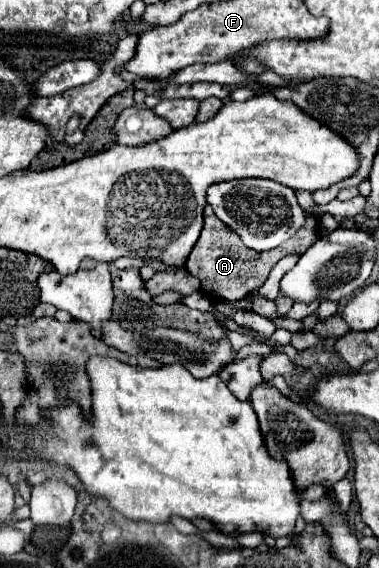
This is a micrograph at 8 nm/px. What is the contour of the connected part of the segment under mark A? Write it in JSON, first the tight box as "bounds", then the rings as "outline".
{"bounds":[186,205,320,301],"outline":[[[206,205],[206,209],[204,209],[202,237],[194,245],[194,249],[192,249],[192,253],[190,253],[188,261],[186,261],[186,269],[188,269],[190,275],[194,275],[194,277],[200,279],[200,289],[208,297],[236,301],[236,299],[242,299],[244,295],[256,291],[266,281],[266,277],[270,275],[272,267],[284,255],[290,255],[290,253],[302,255],[312,245],[312,241],[318,239],[318,227],[320,227],[318,225],[318,217],[316,215],[306,215],[306,225],[302,225],[302,229],[298,229],[298,233],[290,241],[286,241],[280,247],[274,247],[270,251],[258,253],[258,251],[248,249],[242,243],[242,239],[214,215],[212,207]]]}

